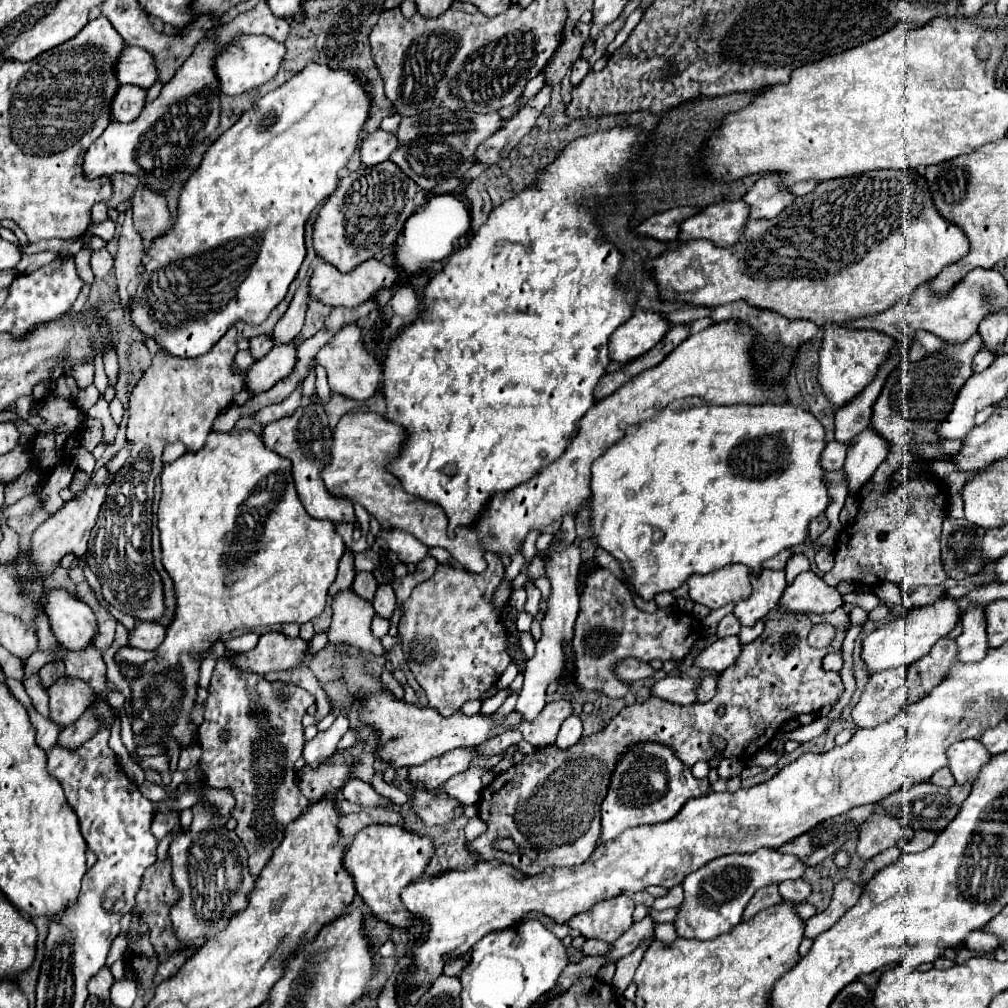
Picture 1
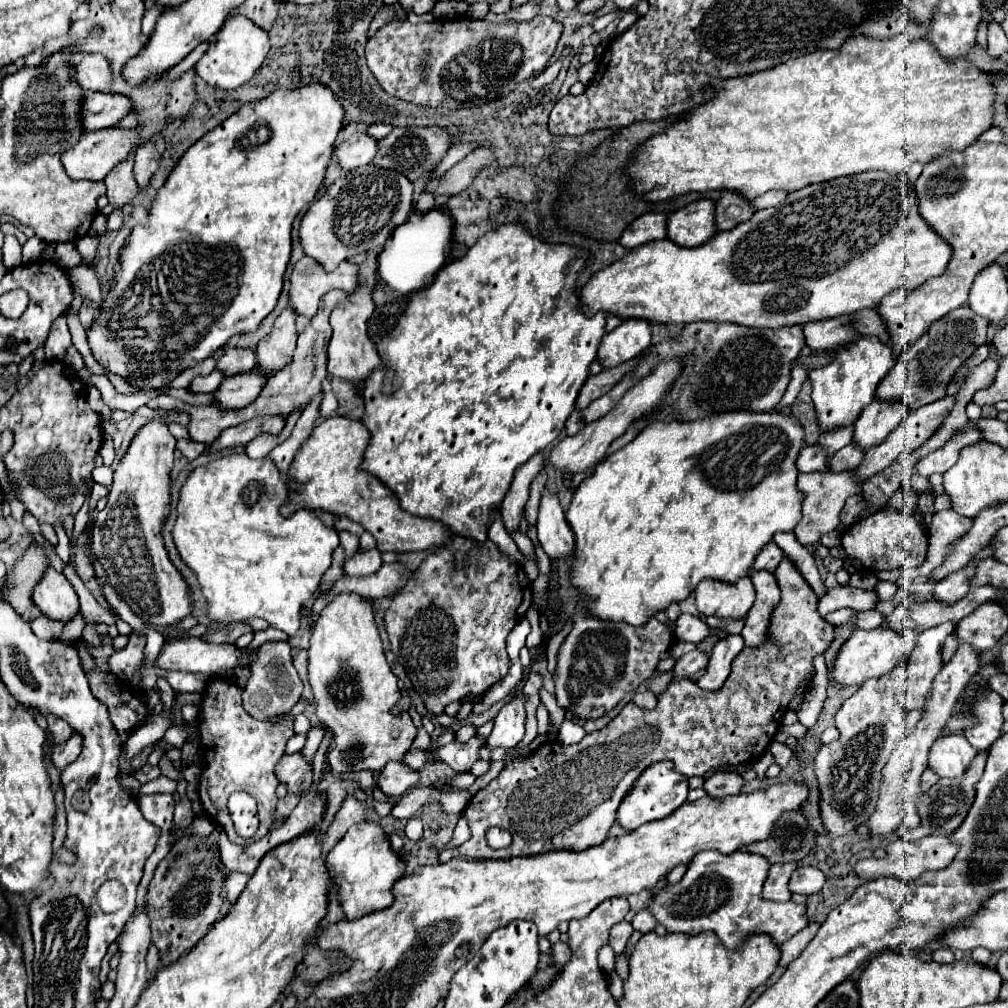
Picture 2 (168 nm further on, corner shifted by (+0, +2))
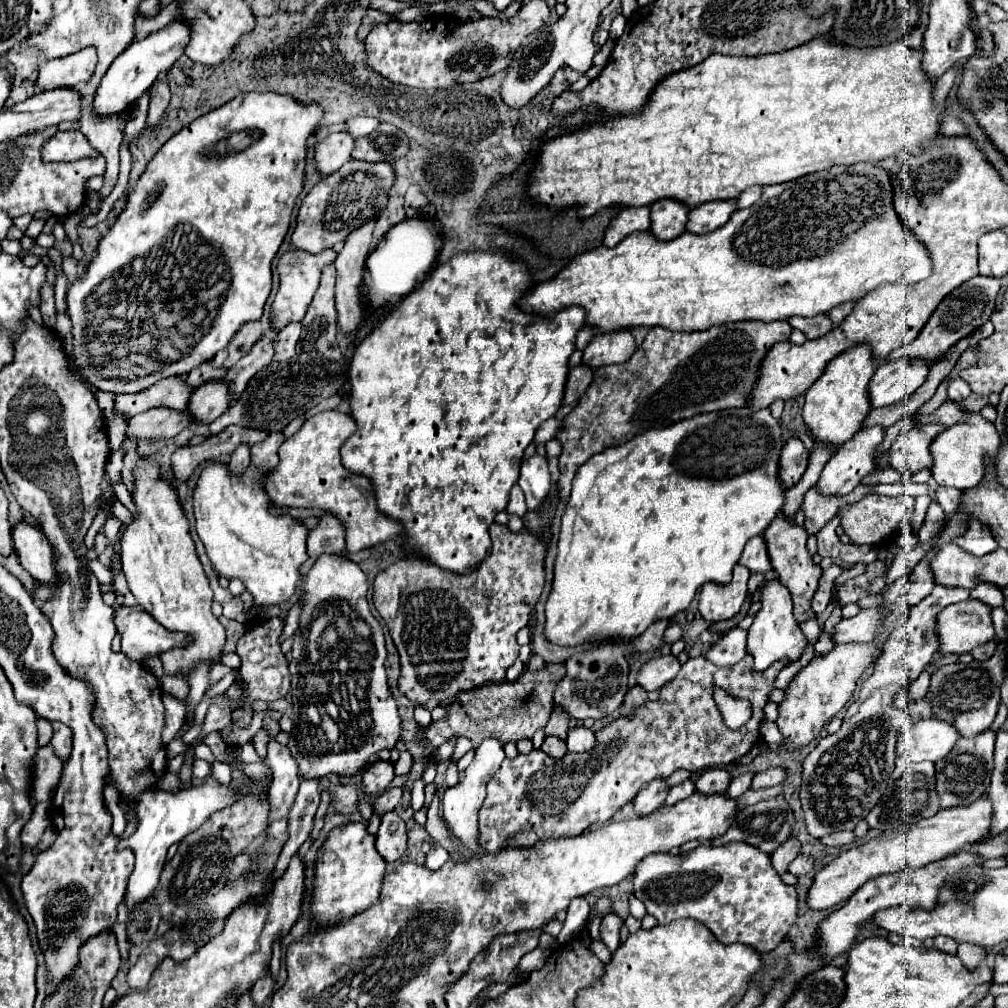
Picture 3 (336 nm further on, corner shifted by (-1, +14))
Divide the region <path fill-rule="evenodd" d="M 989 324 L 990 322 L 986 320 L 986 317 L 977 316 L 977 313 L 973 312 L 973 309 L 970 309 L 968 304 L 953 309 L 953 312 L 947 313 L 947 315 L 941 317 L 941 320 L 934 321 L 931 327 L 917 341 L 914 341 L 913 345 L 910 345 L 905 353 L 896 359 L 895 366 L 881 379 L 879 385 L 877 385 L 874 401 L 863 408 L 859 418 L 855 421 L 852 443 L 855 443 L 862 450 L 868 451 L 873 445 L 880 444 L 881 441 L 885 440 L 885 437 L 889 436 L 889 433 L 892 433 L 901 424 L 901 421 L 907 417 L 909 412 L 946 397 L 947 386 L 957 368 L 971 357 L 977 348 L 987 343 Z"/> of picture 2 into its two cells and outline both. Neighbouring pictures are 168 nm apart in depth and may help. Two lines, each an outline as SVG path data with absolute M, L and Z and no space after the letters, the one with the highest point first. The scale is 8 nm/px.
M968 304L934 321L931 327L896 359L895 366L885 374L877 385L874 398L887 401L902 401L910 412L925 404L946 397L946 389L953 374L965 360L981 345L987 343L987 328L990 322L986 317L977 316Z
M874 398L872 403L863 408L855 421L852 443L868 451L873 445L885 440L885 437L901 424L909 412L909 408L902 401L889 403Z

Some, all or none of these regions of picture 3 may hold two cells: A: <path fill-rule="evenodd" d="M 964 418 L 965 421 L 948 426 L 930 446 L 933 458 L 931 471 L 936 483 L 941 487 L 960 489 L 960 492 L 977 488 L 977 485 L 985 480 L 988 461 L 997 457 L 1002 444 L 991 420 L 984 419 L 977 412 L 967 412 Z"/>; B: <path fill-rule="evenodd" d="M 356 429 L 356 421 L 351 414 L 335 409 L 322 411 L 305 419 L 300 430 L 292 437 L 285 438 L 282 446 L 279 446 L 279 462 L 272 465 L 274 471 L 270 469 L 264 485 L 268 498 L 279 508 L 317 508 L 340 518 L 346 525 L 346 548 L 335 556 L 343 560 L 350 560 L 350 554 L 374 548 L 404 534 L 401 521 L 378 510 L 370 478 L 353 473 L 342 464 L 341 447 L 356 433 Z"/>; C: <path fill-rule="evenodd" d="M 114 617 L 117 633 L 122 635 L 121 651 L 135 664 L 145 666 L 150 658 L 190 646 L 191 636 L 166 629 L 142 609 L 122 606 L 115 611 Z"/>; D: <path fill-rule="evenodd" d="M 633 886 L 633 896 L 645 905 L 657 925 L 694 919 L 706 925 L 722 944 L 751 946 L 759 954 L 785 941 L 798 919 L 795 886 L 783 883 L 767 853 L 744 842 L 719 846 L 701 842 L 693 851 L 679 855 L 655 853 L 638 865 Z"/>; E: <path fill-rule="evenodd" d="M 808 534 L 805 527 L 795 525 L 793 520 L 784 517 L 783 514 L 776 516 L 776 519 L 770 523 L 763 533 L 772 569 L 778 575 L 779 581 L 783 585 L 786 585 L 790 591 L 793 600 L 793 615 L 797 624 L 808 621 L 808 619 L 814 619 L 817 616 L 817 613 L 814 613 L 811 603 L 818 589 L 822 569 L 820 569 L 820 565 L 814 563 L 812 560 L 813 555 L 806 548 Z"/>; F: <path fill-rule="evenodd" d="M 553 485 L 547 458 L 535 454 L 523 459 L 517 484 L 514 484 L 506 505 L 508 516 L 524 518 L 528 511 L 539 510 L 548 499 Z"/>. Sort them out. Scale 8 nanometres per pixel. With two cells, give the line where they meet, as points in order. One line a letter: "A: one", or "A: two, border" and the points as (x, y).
A: one
B: one
C: one
D: one
E: one
F: two, border (517, 484), (523, 492), (525, 504), (529, 510)

